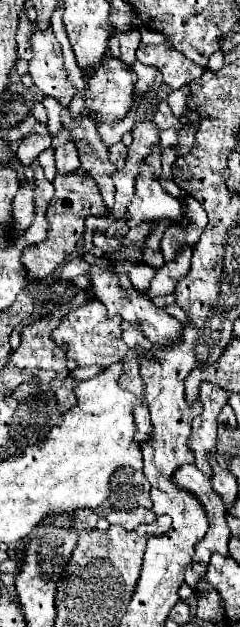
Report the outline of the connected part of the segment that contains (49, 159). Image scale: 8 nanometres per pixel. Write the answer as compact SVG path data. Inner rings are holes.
M53 148L45 149L45 151L39 155L39 163L41 163L41 167L45 169L45 177L49 177L49 181L53 181L53 179L55 179L55 175L57 175L54 151L55 150Z

